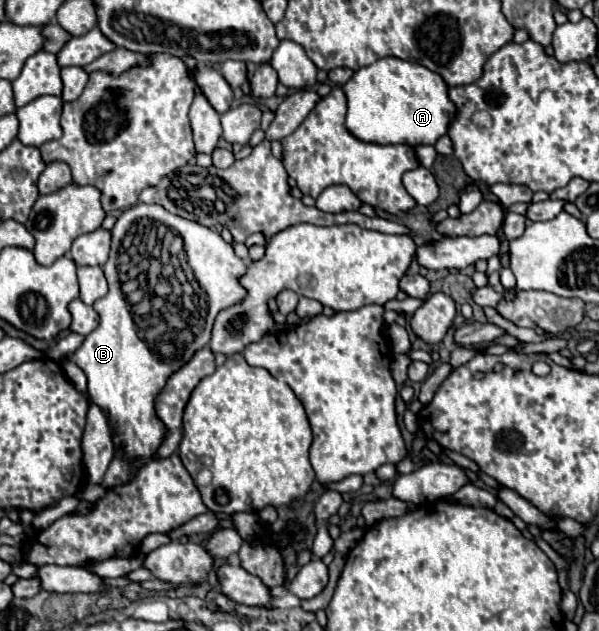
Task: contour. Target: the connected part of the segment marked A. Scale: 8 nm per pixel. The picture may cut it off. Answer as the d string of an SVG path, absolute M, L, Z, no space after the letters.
M383 57L367 67L361 67L343 85L343 93L347 97L345 127L357 139L367 143L407 143L411 147L433 145L447 133L455 115L455 105L447 99L445 81L427 67L399 57Z

